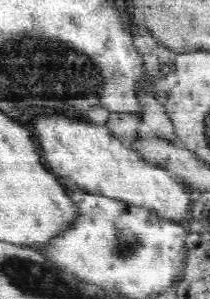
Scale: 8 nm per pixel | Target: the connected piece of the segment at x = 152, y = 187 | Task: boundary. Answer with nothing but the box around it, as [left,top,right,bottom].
[29,114,191,221]

